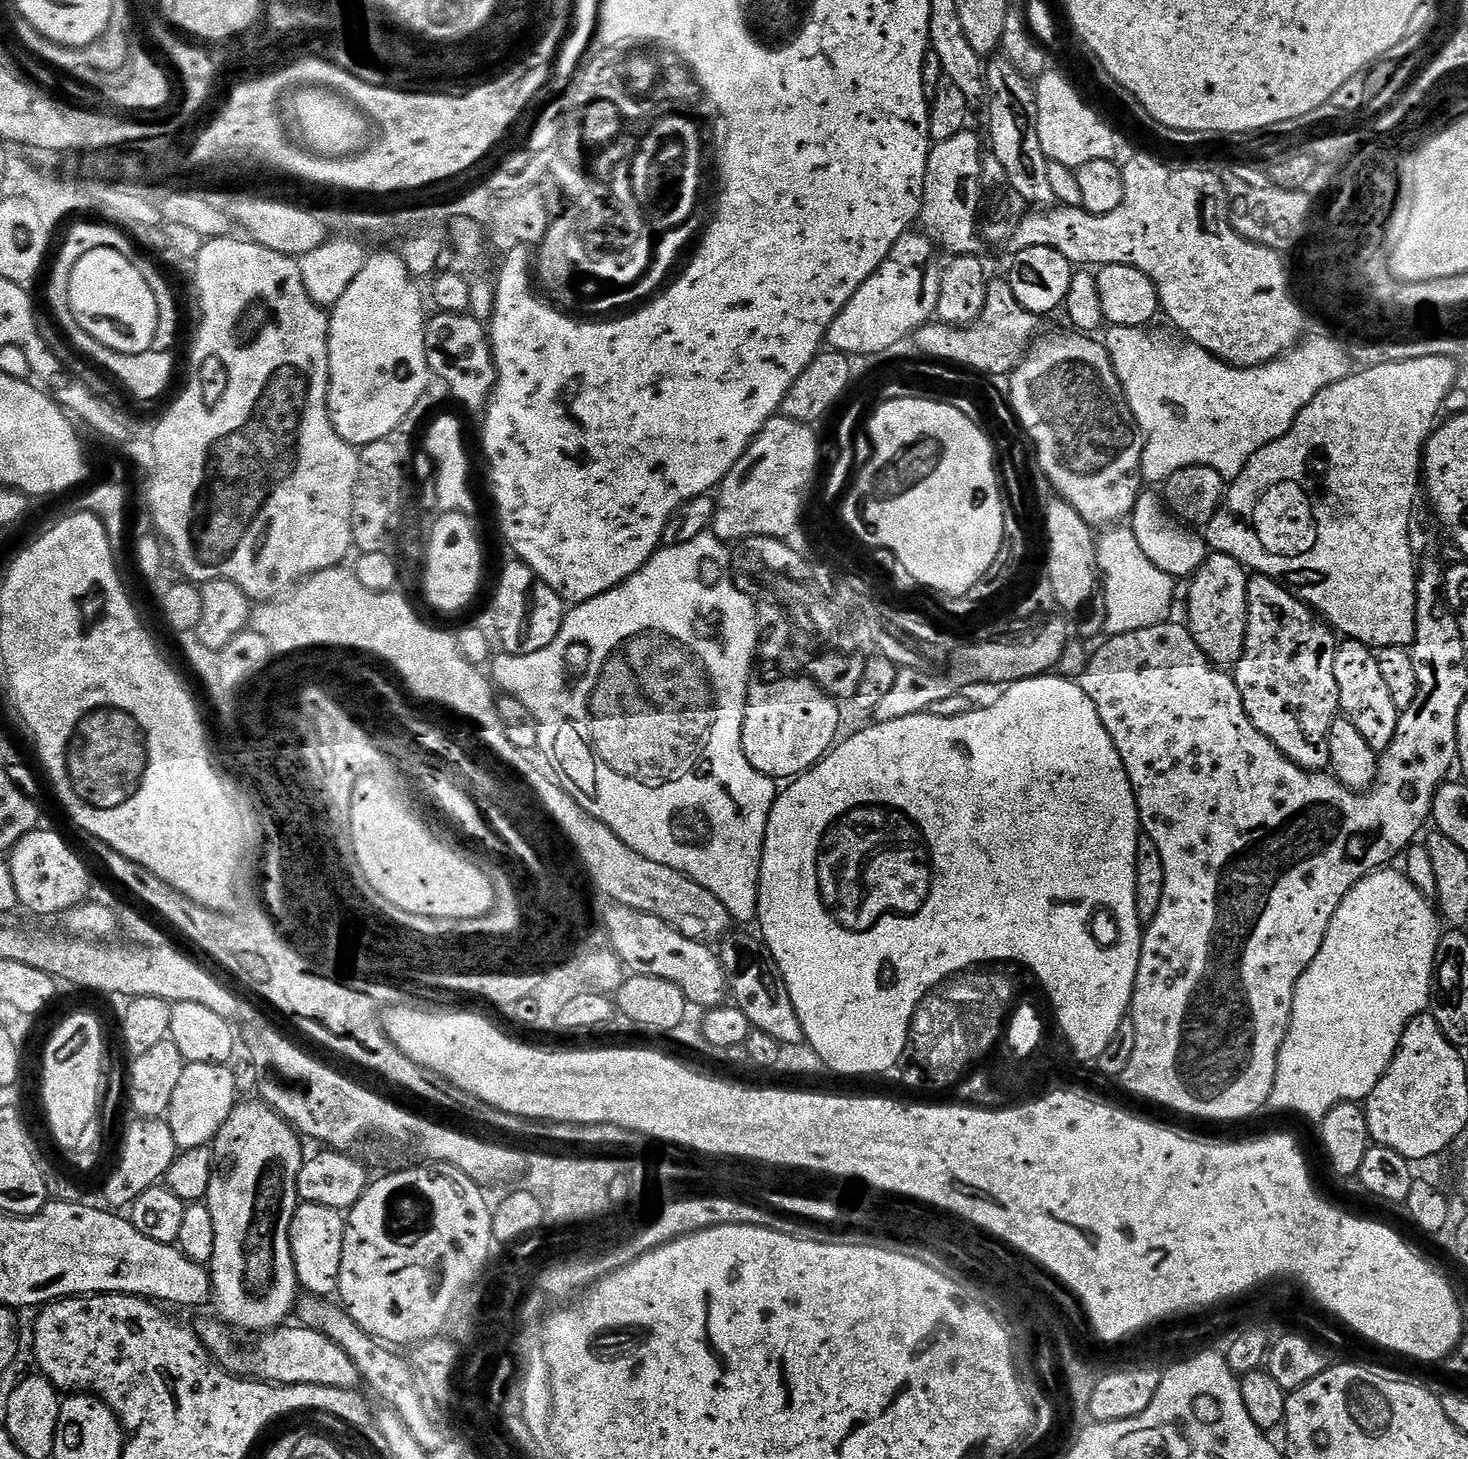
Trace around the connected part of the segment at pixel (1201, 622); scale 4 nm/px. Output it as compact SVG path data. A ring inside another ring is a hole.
M1212 552L1191 577L1186 628L1217 666L1235 666L1242 658L1248 630L1248 577L1243 564L1221 552Z

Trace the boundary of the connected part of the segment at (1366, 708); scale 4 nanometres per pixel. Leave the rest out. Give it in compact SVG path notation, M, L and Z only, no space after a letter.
M1345 639L1337 647L1334 662L1334 678L1338 678L1338 698L1343 719L1356 727L1366 746L1377 754L1382 754L1394 742L1394 734L1398 730L1400 711L1390 699L1390 689L1382 679L1382 670L1378 667L1376 652L1367 644L1357 640Z

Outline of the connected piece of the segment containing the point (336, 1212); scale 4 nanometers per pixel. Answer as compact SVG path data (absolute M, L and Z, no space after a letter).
M301 1203L290 1222L290 1250L294 1258L297 1282L309 1297L332 1298L340 1286L342 1246L346 1216L341 1209L321 1204Z

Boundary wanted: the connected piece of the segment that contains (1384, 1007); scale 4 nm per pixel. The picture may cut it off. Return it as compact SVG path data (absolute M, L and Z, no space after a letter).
M1385 866L1375 872L1371 872L1369 876L1362 878L1354 885L1350 890L1350 894L1346 894L1342 906L1338 906L1338 910L1326 930L1326 938L1322 942L1314 962L1310 962L1310 966L1296 983L1290 1026L1288 1027L1286 1038L1280 1047L1278 1066L1274 1074L1274 1086L1267 1102L1269 1109L1277 1108L1280 1112L1297 1112L1298 1115L1305 1116L1308 1120L1319 1122L1324 1119L1325 1114L1330 1110L1334 1110L1334 1106L1364 1102L1390 1067L1408 1022L1416 1015L1423 1014L1429 1009L1434 987L1436 951L1442 935L1442 920L1438 915L1437 909L1433 905L1432 908L1428 905L1431 904L1429 897L1423 896L1408 881L1403 871L1396 869L1395 872L1394 869L1395 867Z

